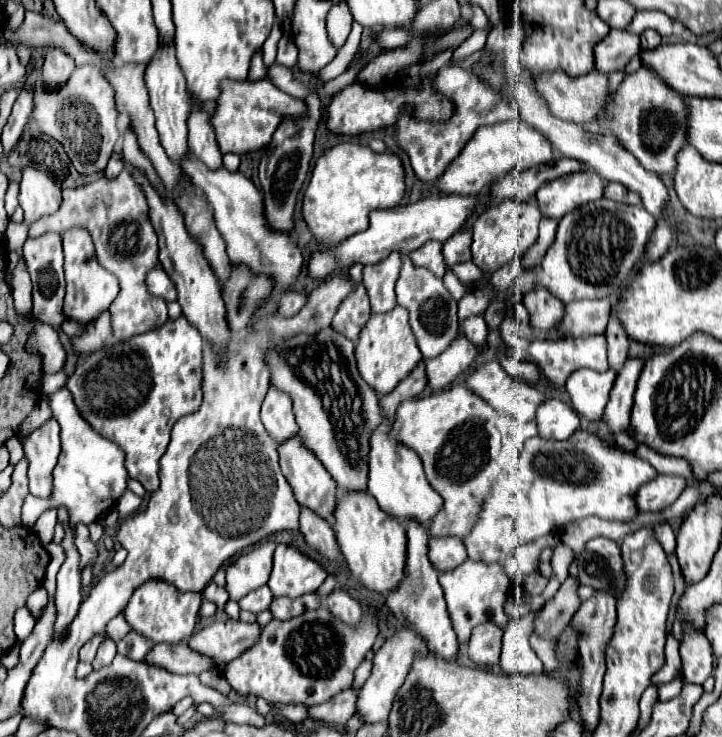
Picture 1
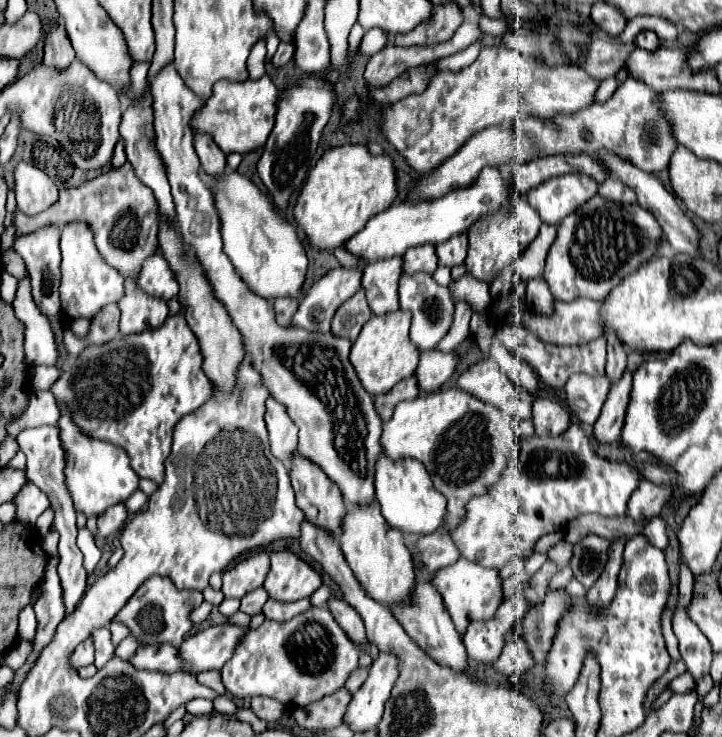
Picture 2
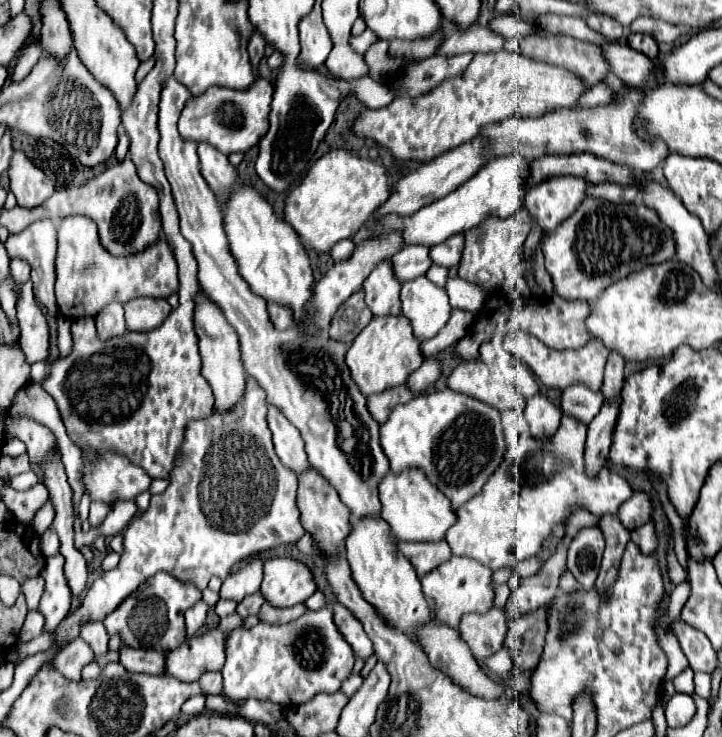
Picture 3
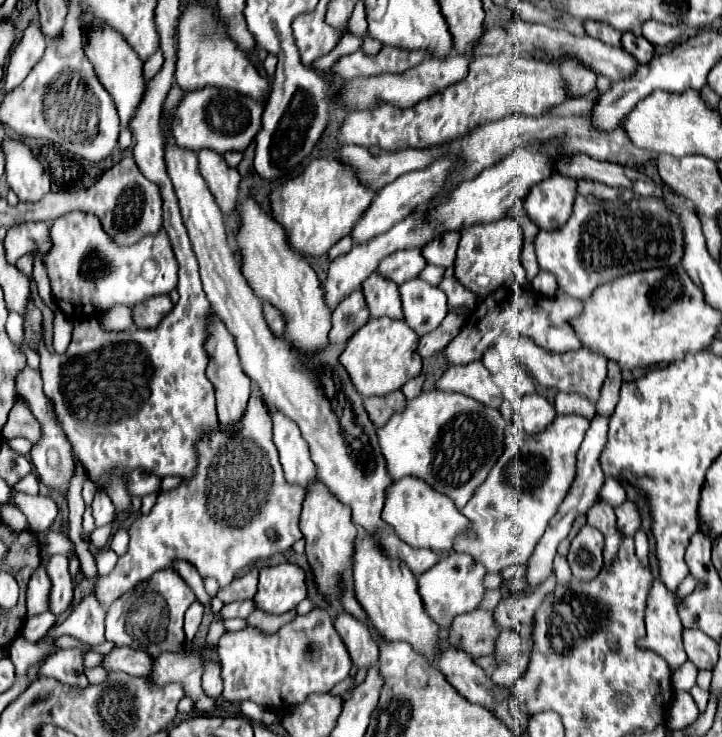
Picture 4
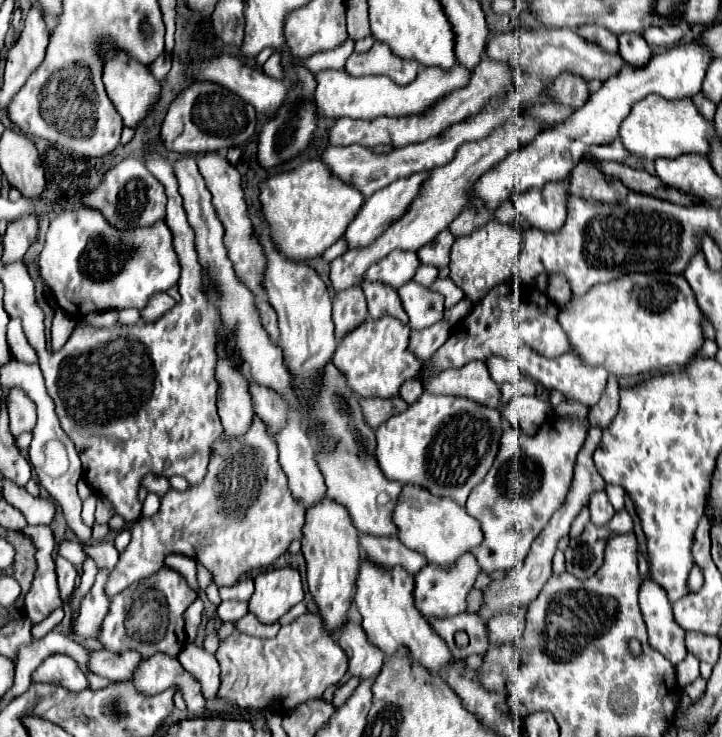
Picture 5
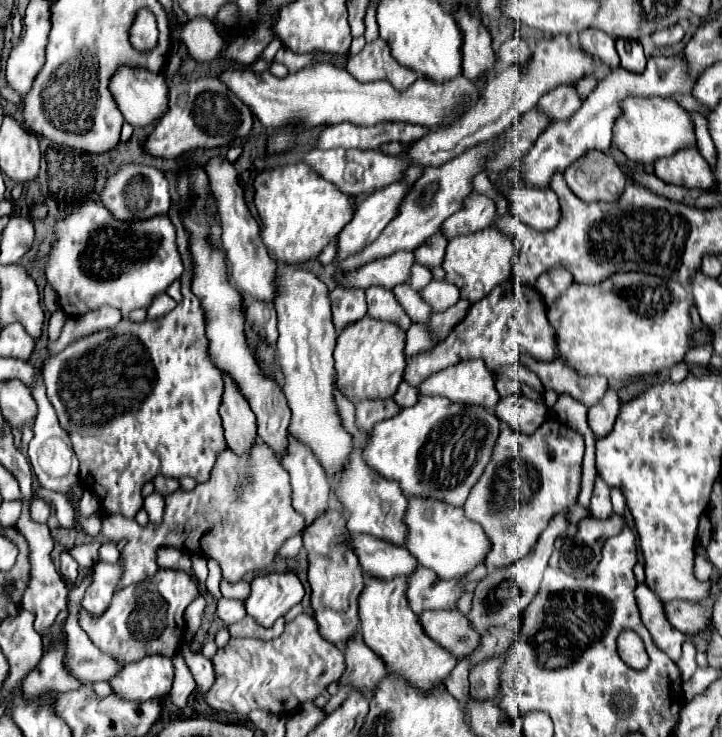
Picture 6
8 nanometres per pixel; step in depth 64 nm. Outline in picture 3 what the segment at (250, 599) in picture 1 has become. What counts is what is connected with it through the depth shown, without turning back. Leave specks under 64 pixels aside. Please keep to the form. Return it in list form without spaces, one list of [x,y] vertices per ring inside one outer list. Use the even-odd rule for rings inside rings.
[[[260,592],[252,594],[252,596],[246,596],[240,604],[238,604],[238,614],[240,616],[250,616],[250,614],[258,614],[260,612],[260,606],[264,604],[264,596]]]

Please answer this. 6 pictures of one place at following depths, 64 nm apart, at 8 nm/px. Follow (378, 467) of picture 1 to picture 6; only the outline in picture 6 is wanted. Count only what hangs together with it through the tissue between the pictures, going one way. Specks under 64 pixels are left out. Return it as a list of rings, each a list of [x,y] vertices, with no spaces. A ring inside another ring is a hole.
[[[410,496],[408,508],[404,514],[406,524],[406,548],[418,558],[420,566],[426,566],[440,574],[440,578],[450,580],[462,574],[468,574],[478,564],[482,564],[484,554],[488,552],[488,538],[484,536],[484,530],[464,518],[464,510],[446,502],[438,502],[436,498],[420,498]]]

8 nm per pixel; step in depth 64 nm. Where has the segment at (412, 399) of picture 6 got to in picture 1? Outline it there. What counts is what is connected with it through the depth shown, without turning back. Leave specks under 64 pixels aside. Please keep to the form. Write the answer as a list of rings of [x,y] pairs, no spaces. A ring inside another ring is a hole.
[[[462,334],[460,338],[456,338],[452,346],[448,346],[448,350],[444,350],[444,354],[426,360],[428,388],[432,388],[434,392],[446,388],[458,378],[458,374],[462,374],[466,368],[472,366],[476,356],[478,348]]]

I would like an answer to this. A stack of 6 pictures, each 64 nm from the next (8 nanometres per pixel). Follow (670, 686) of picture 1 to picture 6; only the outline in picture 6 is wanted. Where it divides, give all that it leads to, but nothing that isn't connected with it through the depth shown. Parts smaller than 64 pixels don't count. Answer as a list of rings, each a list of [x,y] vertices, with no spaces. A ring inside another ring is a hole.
[[[690,640],[684,642],[684,646],[682,646],[682,658],[676,664],[680,668],[680,674],[682,674],[684,682],[690,680],[692,674],[696,672],[696,668],[698,668],[698,664],[696,664],[696,648],[692,646]]]

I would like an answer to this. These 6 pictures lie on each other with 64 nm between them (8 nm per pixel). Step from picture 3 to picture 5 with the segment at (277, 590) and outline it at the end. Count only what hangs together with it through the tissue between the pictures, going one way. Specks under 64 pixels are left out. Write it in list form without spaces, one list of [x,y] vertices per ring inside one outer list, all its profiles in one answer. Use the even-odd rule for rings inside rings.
[[[276,568],[260,572],[254,578],[256,590],[248,602],[250,612],[260,618],[260,622],[280,620],[292,606],[304,600],[304,586],[300,572],[296,568]]]

